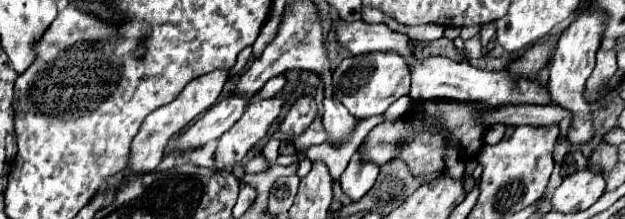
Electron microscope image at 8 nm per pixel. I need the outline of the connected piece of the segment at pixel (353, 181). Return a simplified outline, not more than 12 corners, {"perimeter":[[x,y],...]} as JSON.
{"perimeter":[[354,155],[342,173],[352,203],[374,185],[378,165]]}

